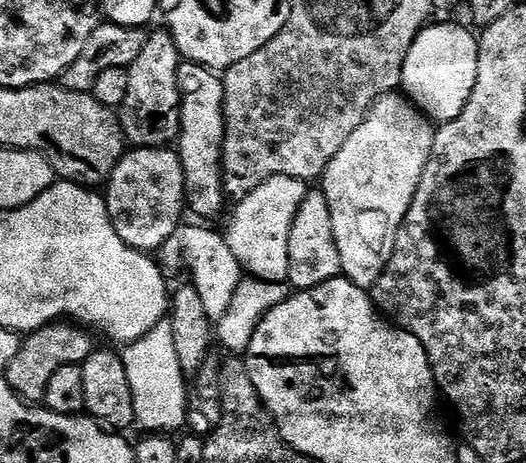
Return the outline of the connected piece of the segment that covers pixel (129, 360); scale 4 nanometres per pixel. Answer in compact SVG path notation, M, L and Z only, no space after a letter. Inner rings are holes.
M168 320L159 323L147 336L128 343L121 354L123 364L127 368L127 380L131 380L131 392L135 404L136 425L142 426L145 432L173 432L180 426L184 427L189 412L190 387L185 387L187 375L179 368L179 359L175 357L175 336L171 336L171 324Z

